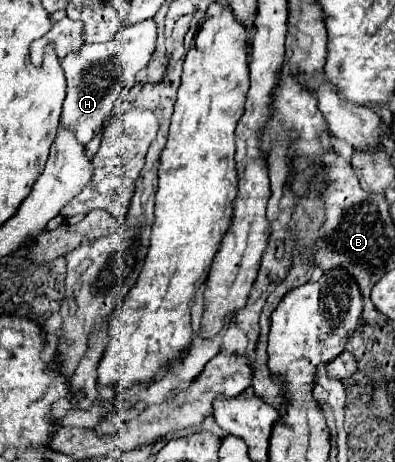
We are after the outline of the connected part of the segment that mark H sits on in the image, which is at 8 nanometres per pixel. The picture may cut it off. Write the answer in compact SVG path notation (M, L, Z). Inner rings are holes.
M150 17L144 19L142 23L120 29L118 35L106 43L84 45L76 55L68 55L62 61L68 81L68 93L62 107L62 123L74 127L76 139L80 143L90 141L100 131L104 119L112 111L114 101L122 97L124 91L128 91L128 77L130 77L130 85L134 85L136 73L148 65L156 49L156 37L158 37L158 27L156 21Z

